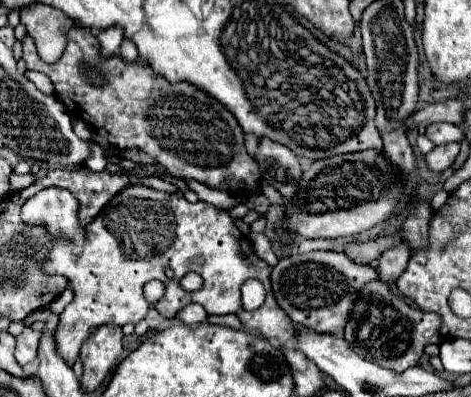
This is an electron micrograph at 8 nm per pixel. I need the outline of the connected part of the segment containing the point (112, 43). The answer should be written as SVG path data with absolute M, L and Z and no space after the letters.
M107 28L107 32L99 32L97 38L99 38L99 42L101 42L101 52L103 52L103 56L111 56L111 54L119 52L119 46L121 46L121 42L123 42L121 28Z

